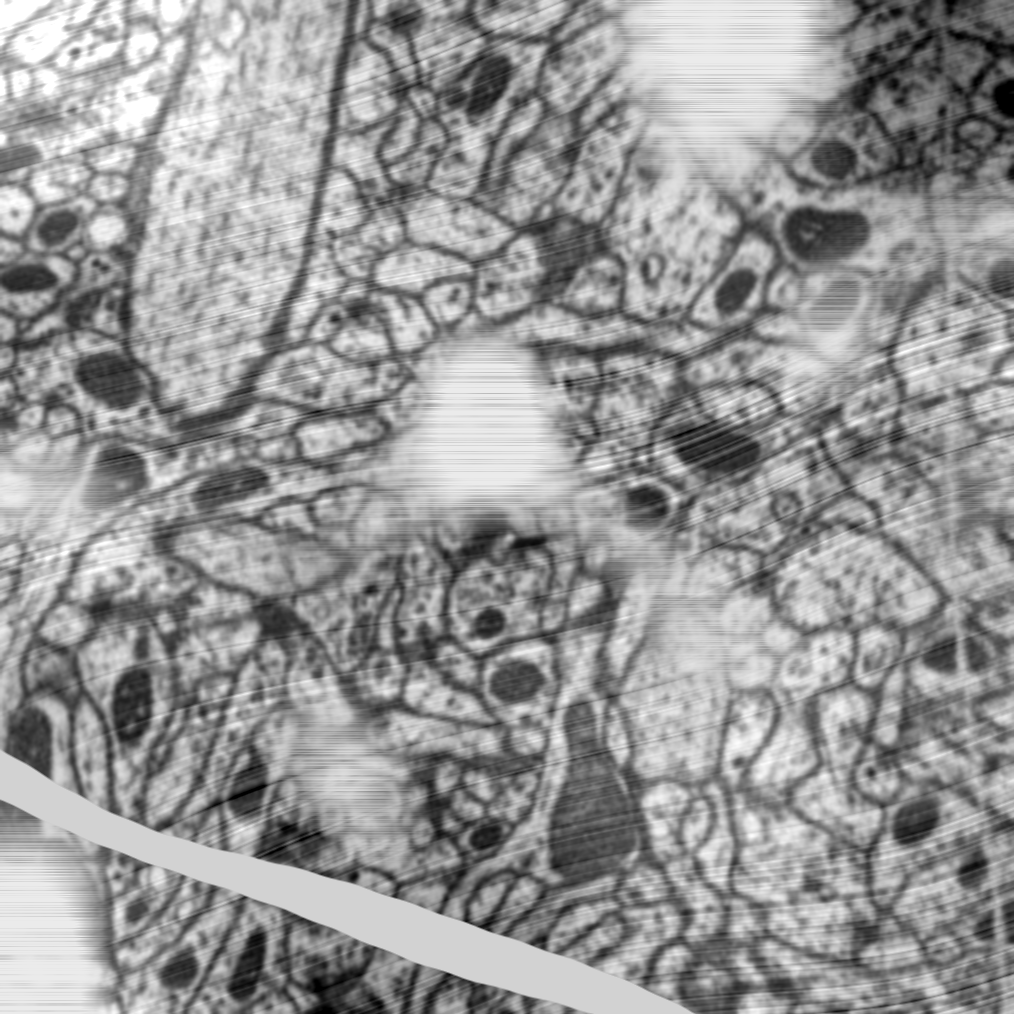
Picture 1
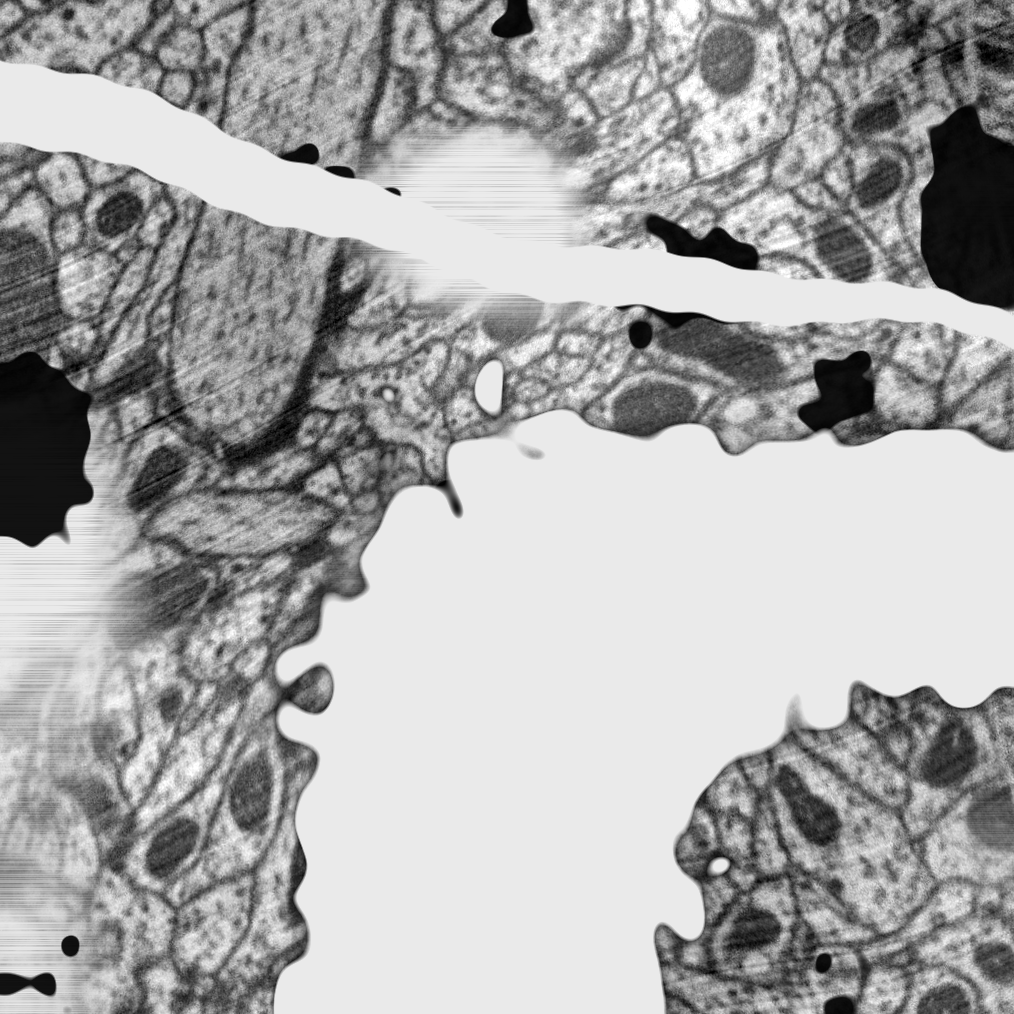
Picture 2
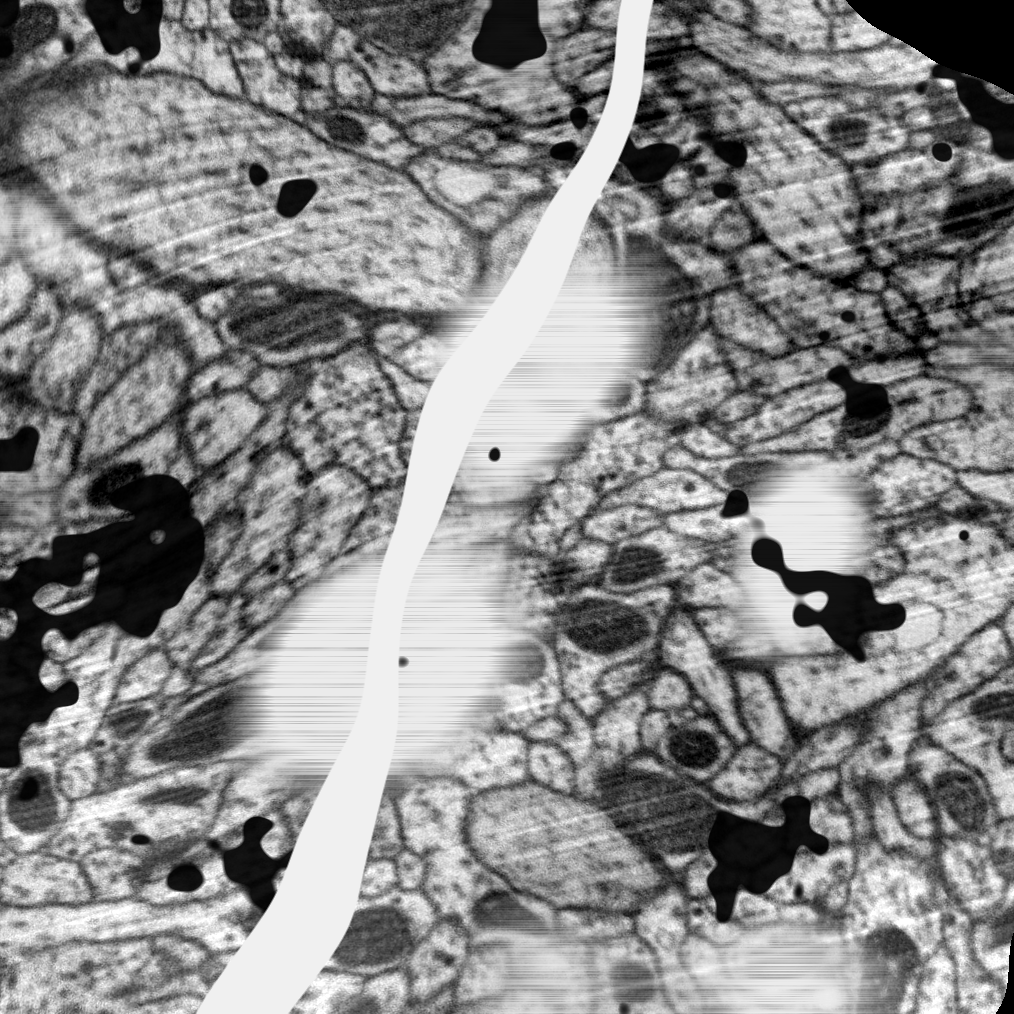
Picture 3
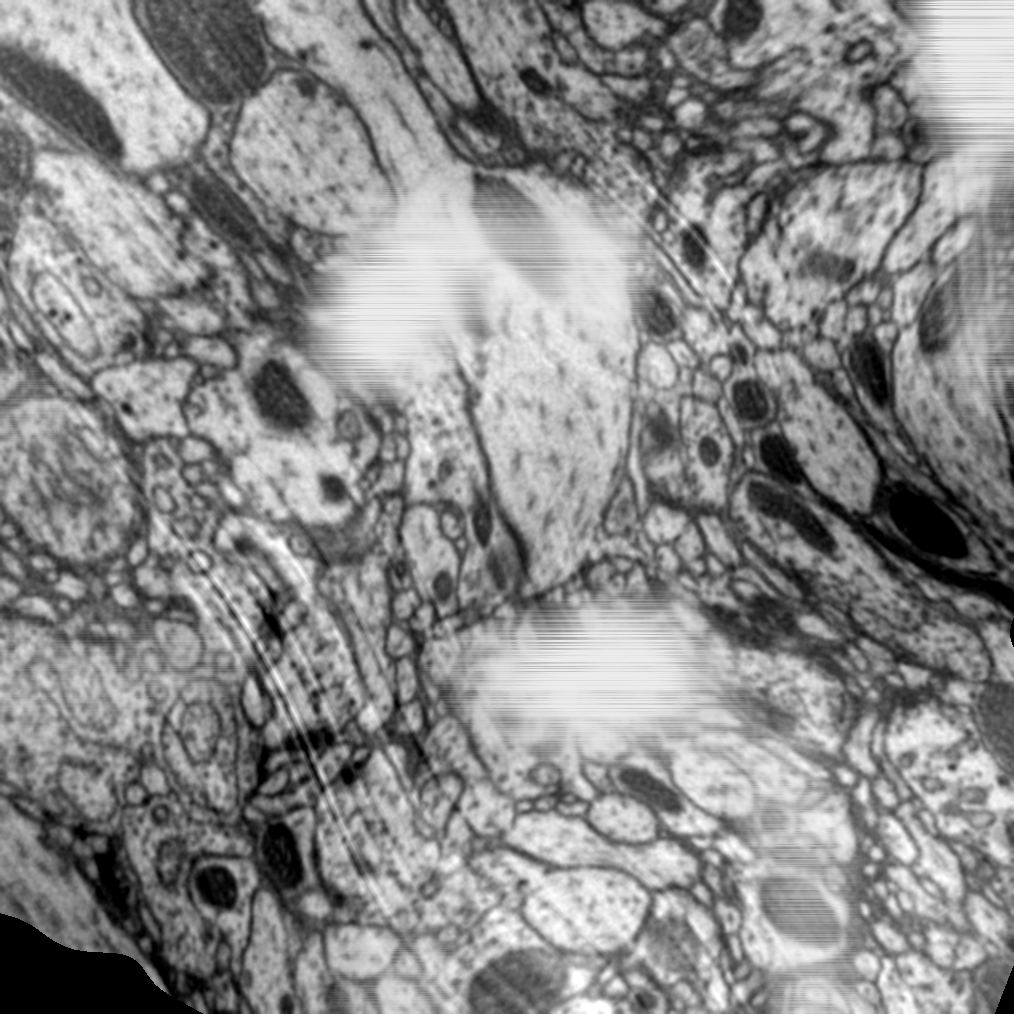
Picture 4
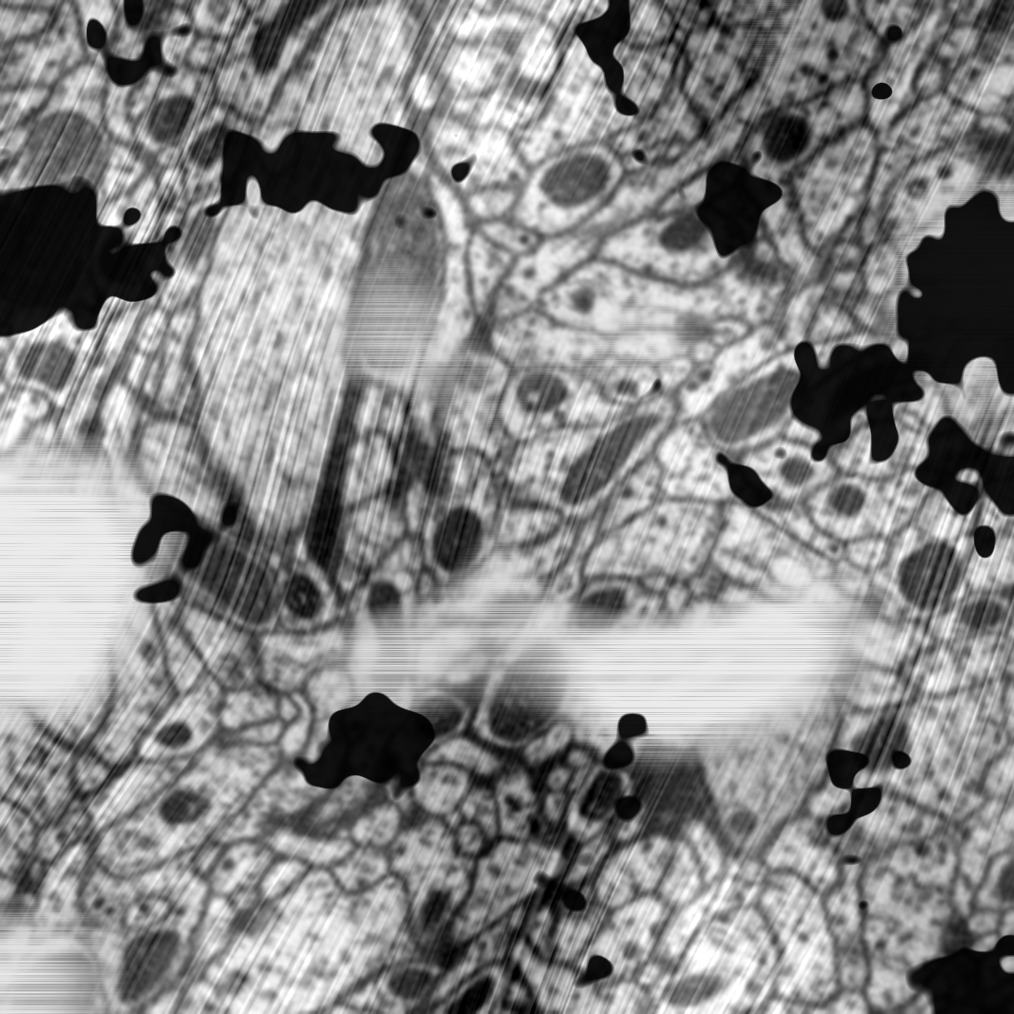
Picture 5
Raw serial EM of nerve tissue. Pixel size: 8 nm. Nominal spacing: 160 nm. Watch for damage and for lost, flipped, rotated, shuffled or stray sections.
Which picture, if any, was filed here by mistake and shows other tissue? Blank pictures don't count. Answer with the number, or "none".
4

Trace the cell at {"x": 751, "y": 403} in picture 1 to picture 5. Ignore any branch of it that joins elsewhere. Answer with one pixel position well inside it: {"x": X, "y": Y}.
{"x": 830, "y": 322}

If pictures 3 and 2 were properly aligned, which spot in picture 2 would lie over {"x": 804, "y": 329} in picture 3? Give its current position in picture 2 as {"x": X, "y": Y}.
{"x": 101, "y": 747}

